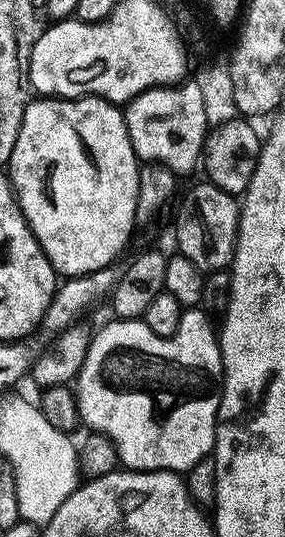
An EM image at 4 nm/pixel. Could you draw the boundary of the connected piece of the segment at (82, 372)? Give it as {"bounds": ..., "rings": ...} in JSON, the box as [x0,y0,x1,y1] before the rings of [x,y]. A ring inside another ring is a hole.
{"bounds":[76,308,222,472],"rings":[[[186,308],[182,311],[180,328],[170,338],[161,338],[148,328],[144,320],[123,318],[113,320],[107,326],[102,326],[90,339],[87,358],[78,372],[76,379],[76,397],[78,399],[78,417],[83,423],[90,425],[89,429],[96,434],[104,434],[116,448],[119,463],[128,470],[173,470],[185,472],[191,470],[200,460],[211,457],[216,446],[218,433],[218,409],[222,399],[222,353],[218,347],[216,326],[212,323],[211,315],[201,308]]]}

